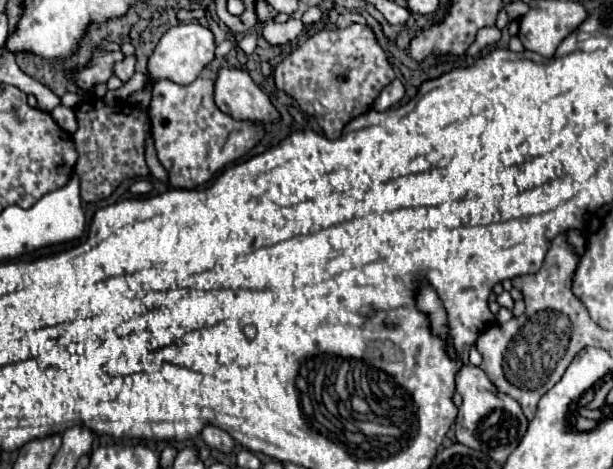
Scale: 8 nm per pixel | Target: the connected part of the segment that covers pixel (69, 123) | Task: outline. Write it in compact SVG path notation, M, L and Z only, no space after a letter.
M56 106L52 112L52 118L58 122L60 128L64 128L68 134L74 134L74 130L78 128L76 124L76 116L74 116L74 110L72 108L66 108L66 106Z

